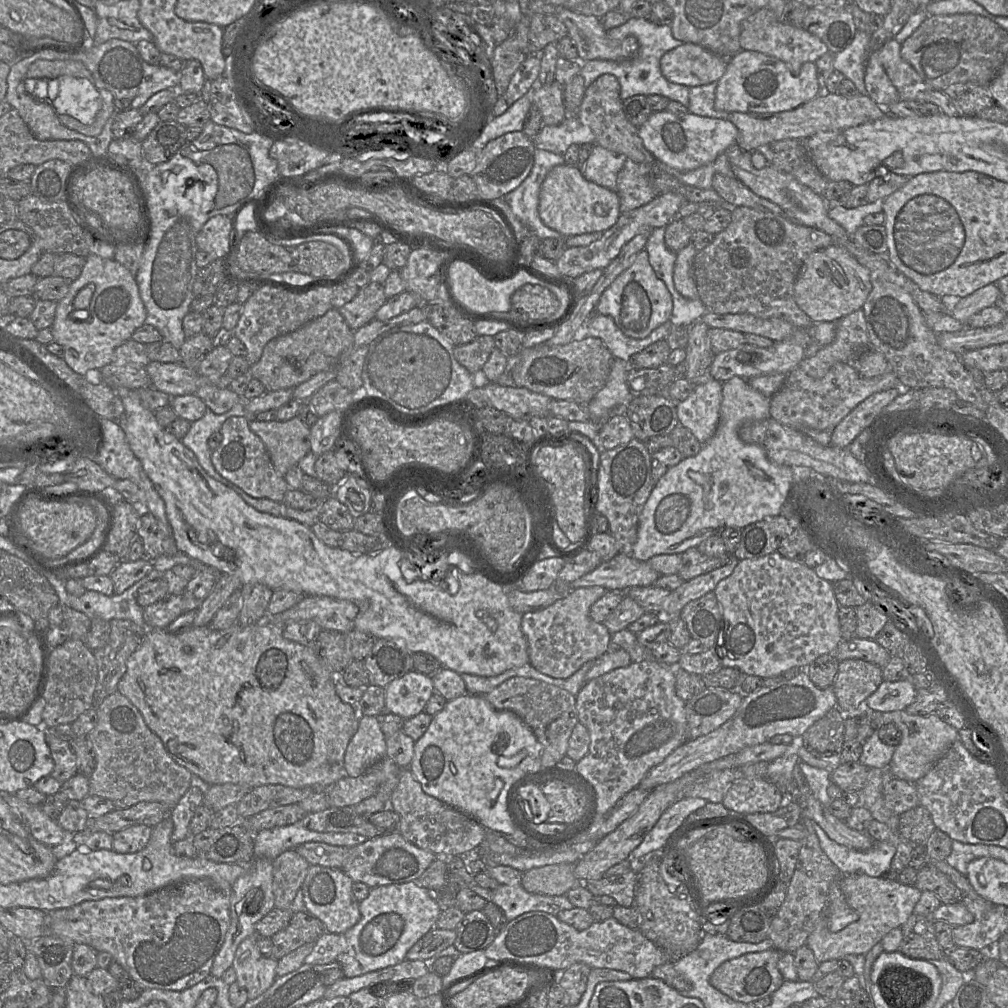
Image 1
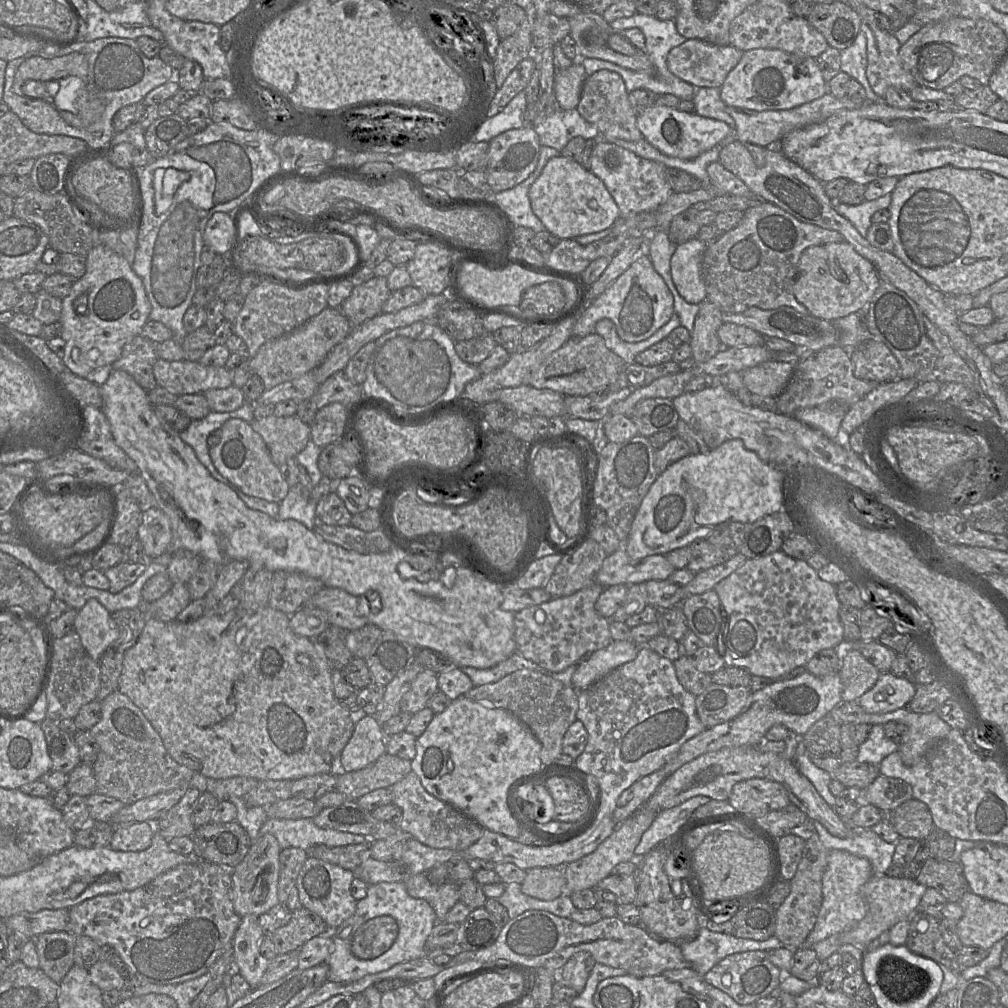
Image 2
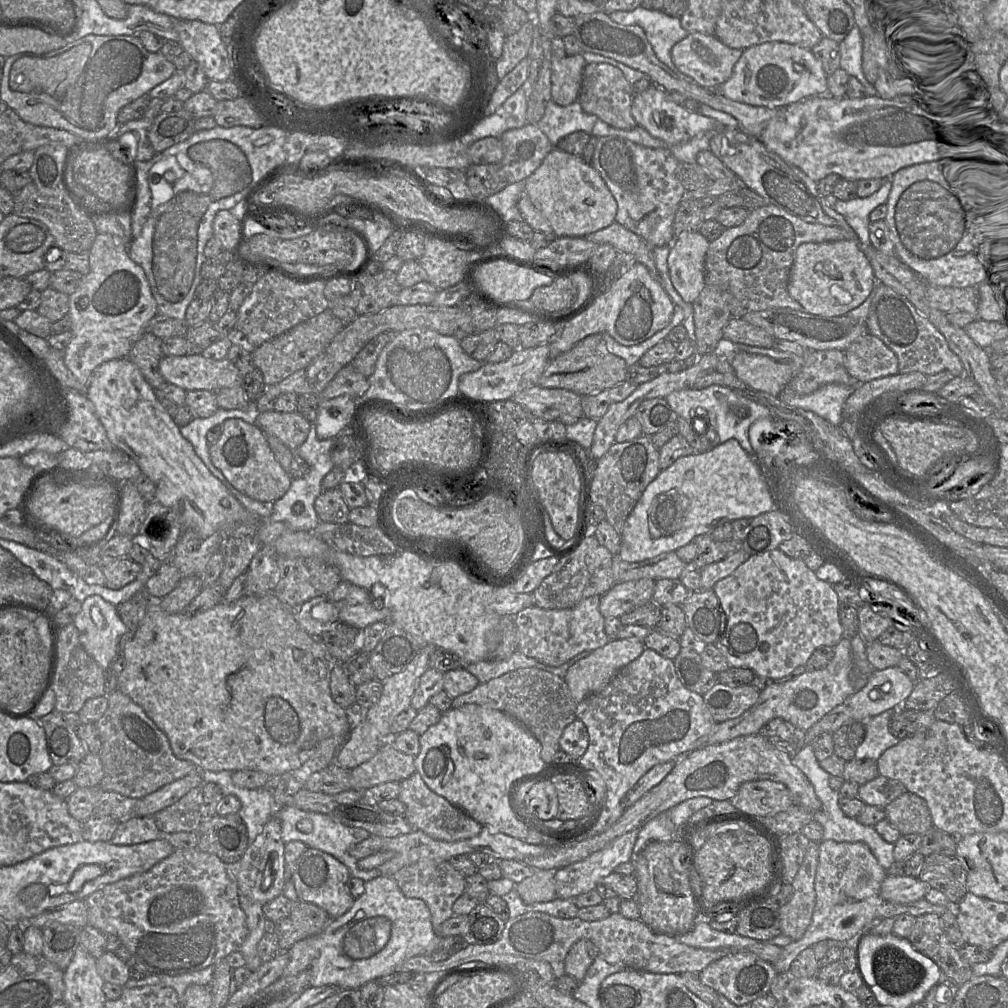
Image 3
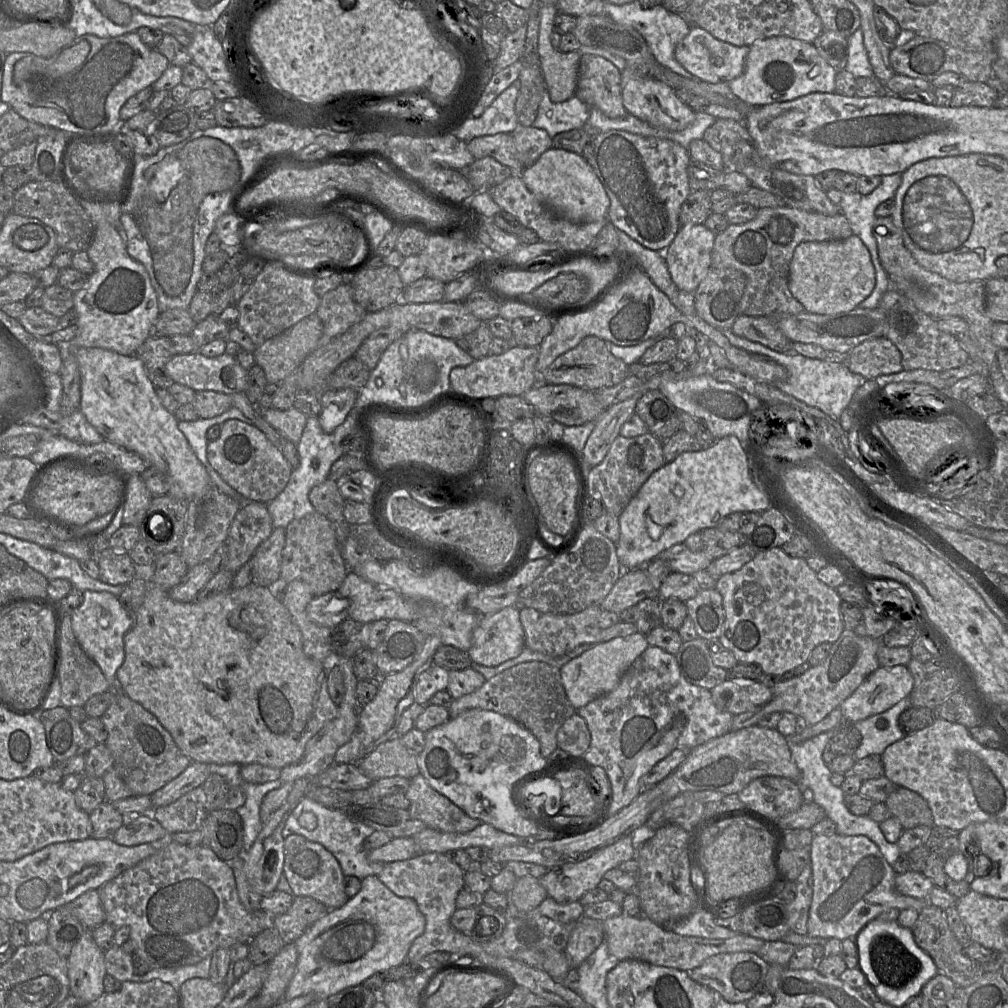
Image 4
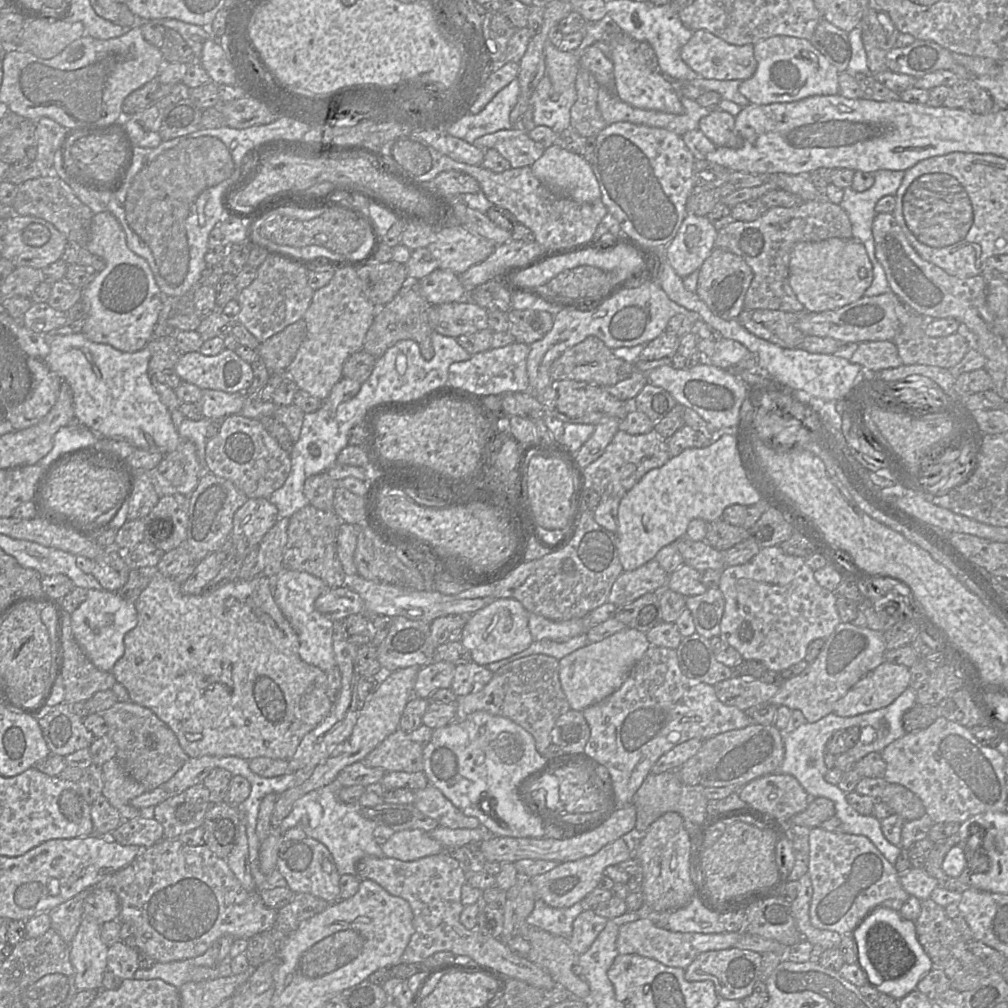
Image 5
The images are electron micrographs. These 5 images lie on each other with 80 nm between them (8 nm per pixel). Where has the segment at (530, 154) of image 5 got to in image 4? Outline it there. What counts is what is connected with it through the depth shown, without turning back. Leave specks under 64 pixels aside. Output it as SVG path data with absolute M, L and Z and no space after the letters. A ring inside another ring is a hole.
M498 133L480 136L468 142L468 150L475 160L492 157L499 163L508 166L512 174L521 174L526 168L519 160L512 133Z

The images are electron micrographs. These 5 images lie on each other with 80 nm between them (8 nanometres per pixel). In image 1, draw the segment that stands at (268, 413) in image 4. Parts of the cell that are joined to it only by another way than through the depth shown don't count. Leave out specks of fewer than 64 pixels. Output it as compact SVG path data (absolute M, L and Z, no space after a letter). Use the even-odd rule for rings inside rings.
M297 416L287 421L252 420L249 427L261 439L275 470L283 477L310 451L310 427Z

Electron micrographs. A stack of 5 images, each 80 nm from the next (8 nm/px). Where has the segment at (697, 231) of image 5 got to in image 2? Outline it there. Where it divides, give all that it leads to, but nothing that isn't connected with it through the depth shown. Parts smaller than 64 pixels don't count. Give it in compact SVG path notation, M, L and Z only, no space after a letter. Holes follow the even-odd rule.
M697 237L676 246L671 258L671 276L679 295L690 304L706 299L702 260L707 245Z

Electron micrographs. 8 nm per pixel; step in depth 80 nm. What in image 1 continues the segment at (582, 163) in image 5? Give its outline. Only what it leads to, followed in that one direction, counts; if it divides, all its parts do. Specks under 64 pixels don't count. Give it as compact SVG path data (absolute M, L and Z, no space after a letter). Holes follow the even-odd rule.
M558 165L545 177L539 192L538 214L542 222L563 237L603 233L618 220L621 212L618 195L588 181L576 165Z

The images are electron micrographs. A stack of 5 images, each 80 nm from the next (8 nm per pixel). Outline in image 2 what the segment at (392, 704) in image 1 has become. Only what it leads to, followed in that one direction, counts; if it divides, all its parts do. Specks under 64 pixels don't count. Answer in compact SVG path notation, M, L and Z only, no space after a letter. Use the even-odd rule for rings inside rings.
M429 669L420 672L401 701L401 712L415 714L427 706L428 700L439 691L438 674Z

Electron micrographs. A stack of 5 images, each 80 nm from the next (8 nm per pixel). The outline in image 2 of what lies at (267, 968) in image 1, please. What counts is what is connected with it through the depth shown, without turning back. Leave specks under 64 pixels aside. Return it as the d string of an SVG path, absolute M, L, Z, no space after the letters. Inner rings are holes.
M246 915L233 938L233 959L239 966L239 973L252 989L261 985L269 960L259 952L259 942L265 935L258 922L258 916Z

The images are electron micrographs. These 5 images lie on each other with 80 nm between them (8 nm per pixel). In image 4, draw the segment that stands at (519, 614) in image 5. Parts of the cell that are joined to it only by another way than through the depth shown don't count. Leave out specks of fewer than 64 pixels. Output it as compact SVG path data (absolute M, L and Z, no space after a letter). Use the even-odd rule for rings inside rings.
M509 606L494 614L480 616L473 631L472 644L468 655L472 663L494 667L518 657L525 648L525 633L520 622L520 606Z

